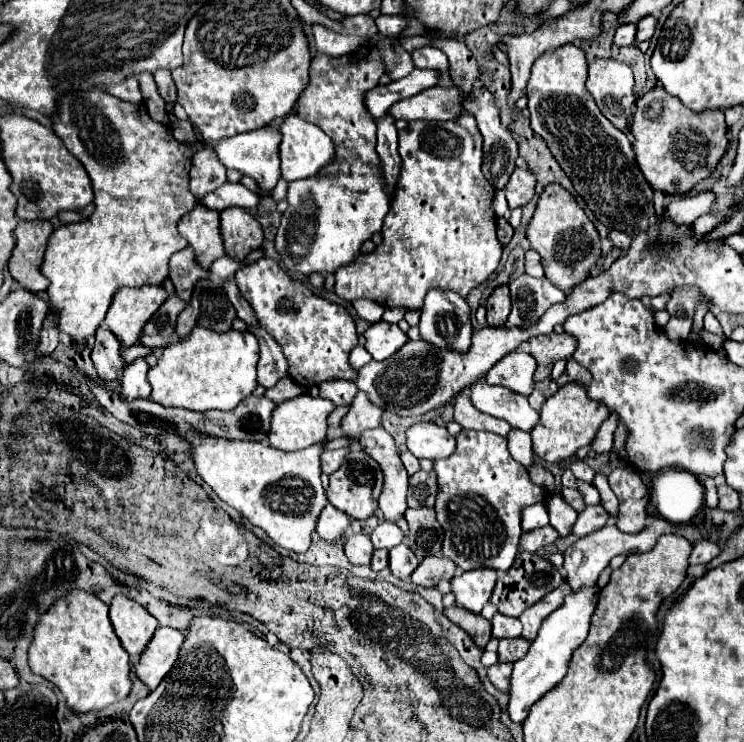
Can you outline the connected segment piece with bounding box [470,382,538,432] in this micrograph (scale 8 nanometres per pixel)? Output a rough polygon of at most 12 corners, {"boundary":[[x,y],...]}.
{"boundary":[[486,382],[470,386],[472,404],[530,432],[538,412],[526,396]]}

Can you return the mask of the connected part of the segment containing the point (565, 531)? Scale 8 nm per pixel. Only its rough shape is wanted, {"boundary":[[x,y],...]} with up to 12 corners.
{"boundary":[[560,494],[546,502],[550,524],[568,536],[578,512]]}

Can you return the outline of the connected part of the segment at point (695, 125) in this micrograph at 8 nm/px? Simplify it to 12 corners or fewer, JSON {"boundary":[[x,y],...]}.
{"boundary":[[664,88],[630,130],[642,174],[690,192],[728,148],[722,110],[692,112]]}

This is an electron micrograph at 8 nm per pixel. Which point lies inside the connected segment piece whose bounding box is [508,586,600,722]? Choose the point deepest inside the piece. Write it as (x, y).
(546, 663)

